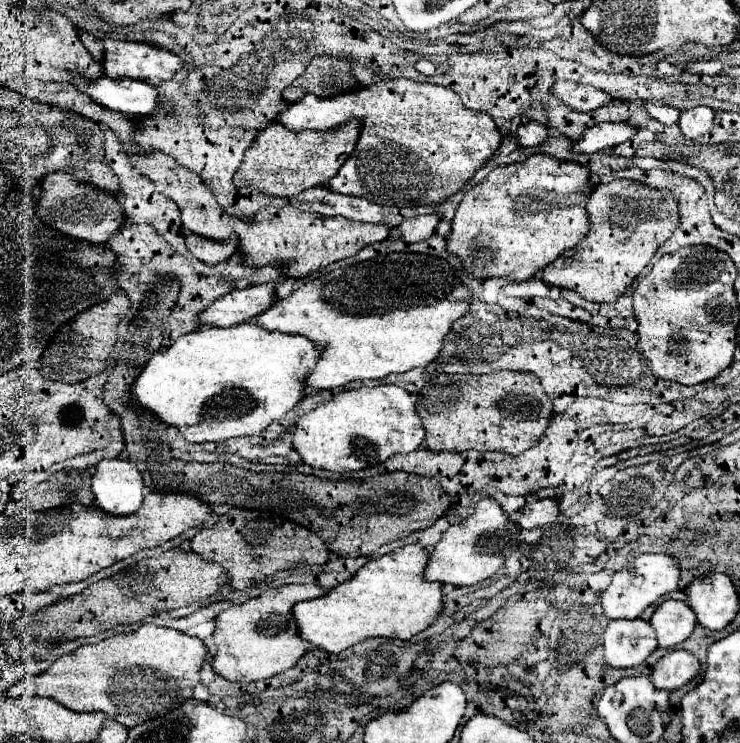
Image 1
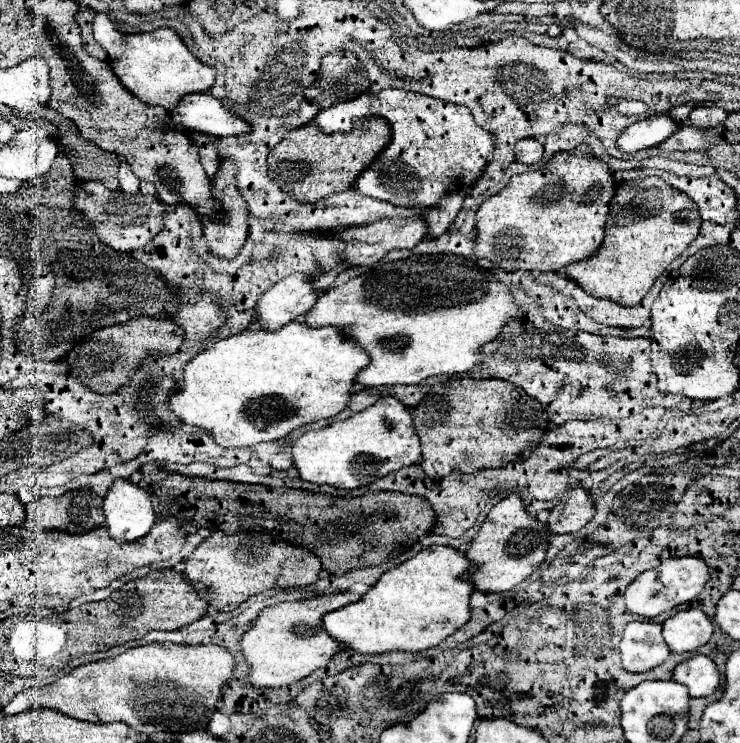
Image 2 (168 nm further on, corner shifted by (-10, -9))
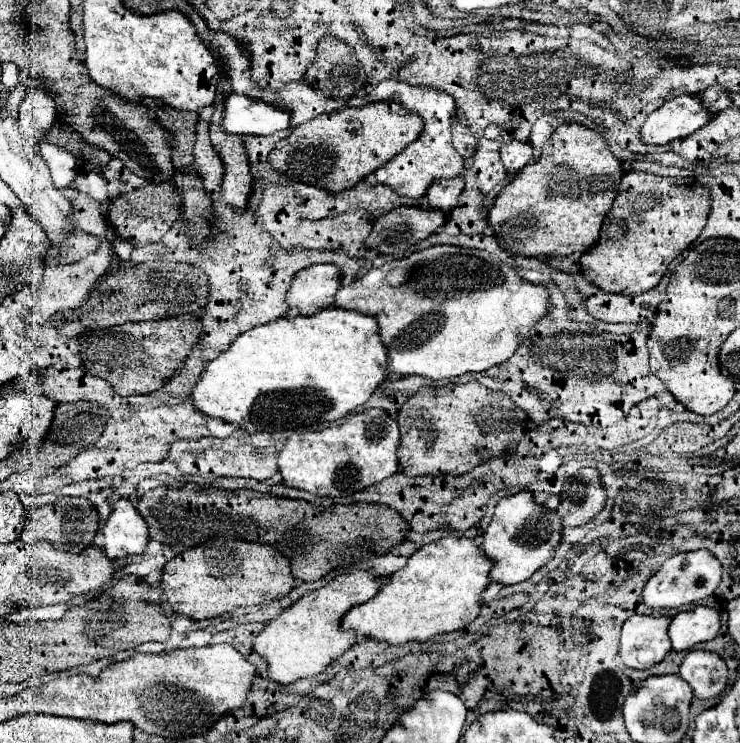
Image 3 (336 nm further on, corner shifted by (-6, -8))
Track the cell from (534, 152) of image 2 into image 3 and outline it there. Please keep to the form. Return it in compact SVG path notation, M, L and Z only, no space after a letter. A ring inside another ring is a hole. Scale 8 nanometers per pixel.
M510 141L500 147L500 157L508 171L520 171L532 161L532 147L524 141Z

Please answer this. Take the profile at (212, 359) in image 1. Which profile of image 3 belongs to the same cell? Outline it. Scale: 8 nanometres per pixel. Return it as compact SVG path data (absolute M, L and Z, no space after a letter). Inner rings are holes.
M328 307L310 317L278 319L238 335L226 351L206 363L198 383L190 391L190 399L202 415L238 425L248 433L294 431L324 421L332 423L354 413L388 377L386 361L388 353L378 339L374 317Z

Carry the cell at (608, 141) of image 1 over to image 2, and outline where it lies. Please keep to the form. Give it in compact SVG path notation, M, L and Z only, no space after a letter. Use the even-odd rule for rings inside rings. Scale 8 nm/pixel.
M654 114L650 118L644 118L640 122L634 122L624 134L618 138L618 148L622 152L638 152L644 148L654 148L660 142L668 140L676 130L680 128L680 122L670 114Z

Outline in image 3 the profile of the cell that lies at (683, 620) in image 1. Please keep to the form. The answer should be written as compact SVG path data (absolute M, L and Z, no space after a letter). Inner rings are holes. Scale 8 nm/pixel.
M696 607L692 611L678 613L670 627L668 637L672 641L674 651L688 651L696 643L710 641L720 631L720 615L710 607Z

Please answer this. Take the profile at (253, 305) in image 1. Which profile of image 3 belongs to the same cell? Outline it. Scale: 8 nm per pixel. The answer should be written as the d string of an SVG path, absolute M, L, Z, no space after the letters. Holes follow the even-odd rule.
M312 265L298 271L286 293L290 315L312 315L332 305L340 287L340 273L334 265Z

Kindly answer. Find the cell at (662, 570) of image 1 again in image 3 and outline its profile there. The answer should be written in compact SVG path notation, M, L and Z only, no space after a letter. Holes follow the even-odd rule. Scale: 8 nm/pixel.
M698 549L698 551L678 553L670 559L666 559L662 563L662 567L646 581L640 597L642 597L644 605L648 605L652 609L688 605L688 603L700 601L704 597L710 597L720 583L720 575L722 575L722 565L710 551Z

